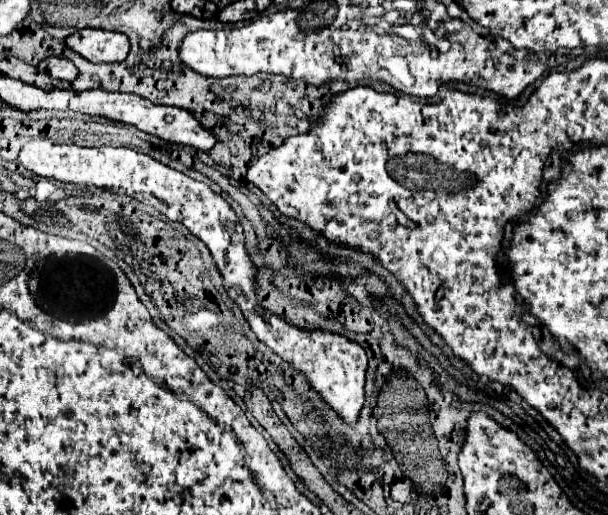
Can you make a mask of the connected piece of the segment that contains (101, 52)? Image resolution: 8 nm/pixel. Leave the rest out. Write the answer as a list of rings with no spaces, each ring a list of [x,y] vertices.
[[[84,28],[74,32],[66,38],[66,44],[92,64],[124,62],[130,52],[130,40],[126,34],[96,28]]]

